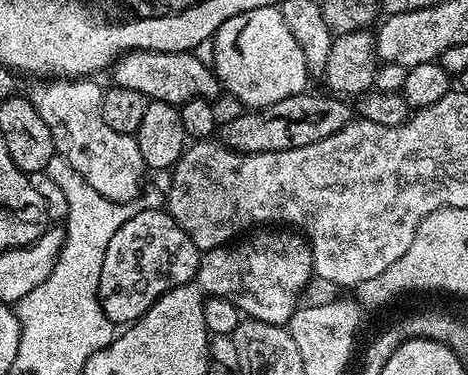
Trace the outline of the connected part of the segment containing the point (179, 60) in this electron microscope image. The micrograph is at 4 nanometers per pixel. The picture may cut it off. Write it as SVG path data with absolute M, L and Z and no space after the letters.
M132 49L130 53L124 53L114 62L110 70L110 80L121 87L130 87L132 91L141 91L141 95L145 95L148 101L160 101L176 107L198 97L215 99L215 96L221 93L219 78L215 76L212 66L206 60L203 62L195 56L199 55L191 51L166 53Z

